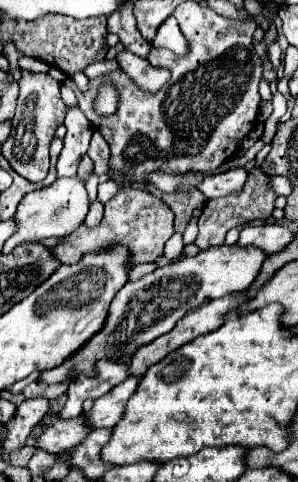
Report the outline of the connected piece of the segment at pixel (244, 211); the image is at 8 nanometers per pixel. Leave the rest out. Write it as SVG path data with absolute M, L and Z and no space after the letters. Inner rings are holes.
M251 169L249 179L243 187L243 191L239 195L231 195L231 197L219 197L219 199L209 199L197 219L197 227L199 227L199 235L195 239L195 245L199 249L209 249L209 247L219 247L225 241L225 235L229 229L243 225L247 221L253 219L269 219L271 211L273 211L273 203L277 199L277 193L269 187L267 175L261 169Z

